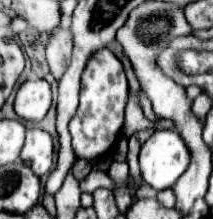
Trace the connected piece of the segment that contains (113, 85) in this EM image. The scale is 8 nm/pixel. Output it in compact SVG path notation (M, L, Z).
M102 48L90 58L82 74L80 106L78 106L76 116L70 120L72 146L78 158L92 160L106 154L114 146L124 126L126 102L128 102L128 80L126 80L124 68L112 50Z

